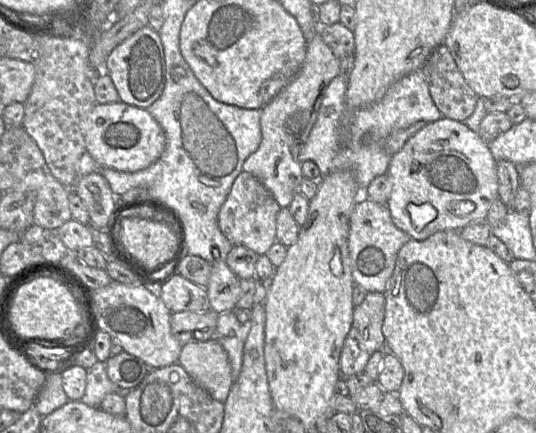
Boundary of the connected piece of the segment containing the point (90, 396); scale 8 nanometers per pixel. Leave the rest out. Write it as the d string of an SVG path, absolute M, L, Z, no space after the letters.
M98 360L86 371L86 389L80 401L88 406L99 407L102 399L107 394L118 393L125 397L125 395L131 390L121 388L109 379L106 371L106 362Z

